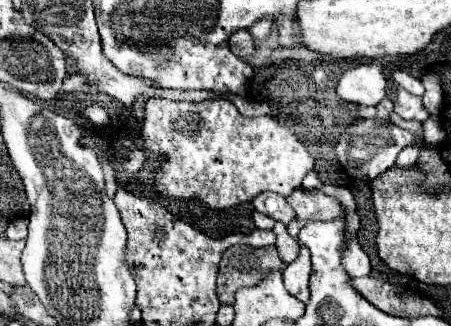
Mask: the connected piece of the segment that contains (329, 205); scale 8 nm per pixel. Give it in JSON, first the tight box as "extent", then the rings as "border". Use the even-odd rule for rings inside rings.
{"extent":[286,188,344,238],"border":[[[298,188],[286,200],[296,212],[296,220],[288,224],[288,232],[294,238],[298,238],[298,230],[300,230],[300,226],[304,226],[304,222],[308,222],[308,220],[336,220],[344,212],[344,206],[334,196],[328,196],[322,190]]]}

